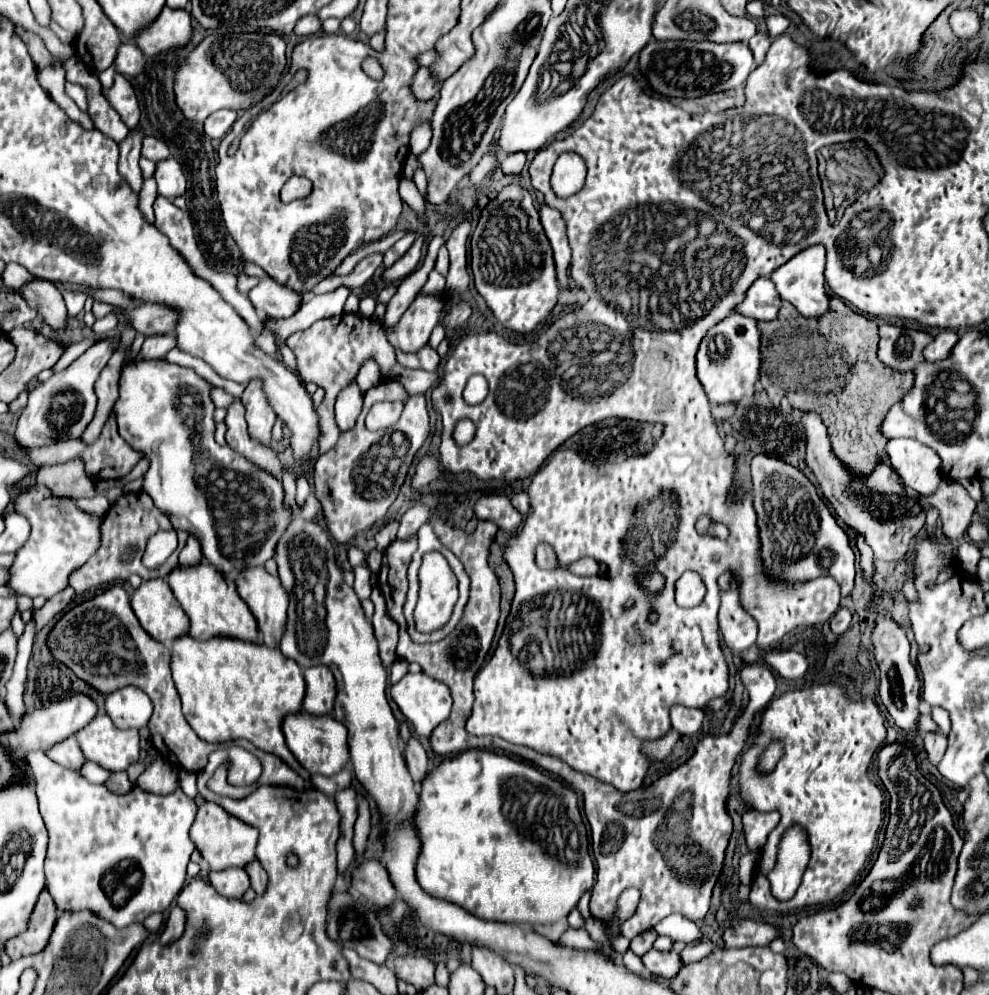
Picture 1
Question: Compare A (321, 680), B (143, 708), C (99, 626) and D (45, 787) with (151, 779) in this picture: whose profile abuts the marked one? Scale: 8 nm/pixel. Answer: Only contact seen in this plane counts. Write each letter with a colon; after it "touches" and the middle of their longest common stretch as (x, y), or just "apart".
A: apart
B: apart
C: touches (167, 760)
D: touches (155, 793)

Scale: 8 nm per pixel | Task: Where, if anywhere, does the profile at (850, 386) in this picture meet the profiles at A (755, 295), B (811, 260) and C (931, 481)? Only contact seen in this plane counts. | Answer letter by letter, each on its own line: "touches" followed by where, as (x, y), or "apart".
A: touches (775, 317)
B: touches (802, 314)
C: touches (885, 446)

